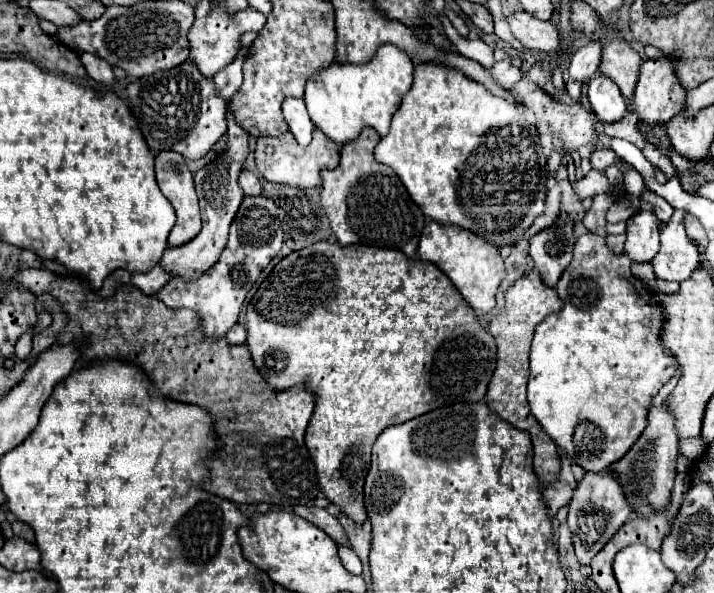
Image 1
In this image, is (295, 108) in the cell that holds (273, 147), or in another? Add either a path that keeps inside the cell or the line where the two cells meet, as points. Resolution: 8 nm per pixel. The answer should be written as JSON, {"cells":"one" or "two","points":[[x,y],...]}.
{"cells":"two","points":[[289,131],[290,133],[293,133],[293,136],[295,137],[295,140],[299,143],[299,146],[305,147],[311,143],[314,129]]}

